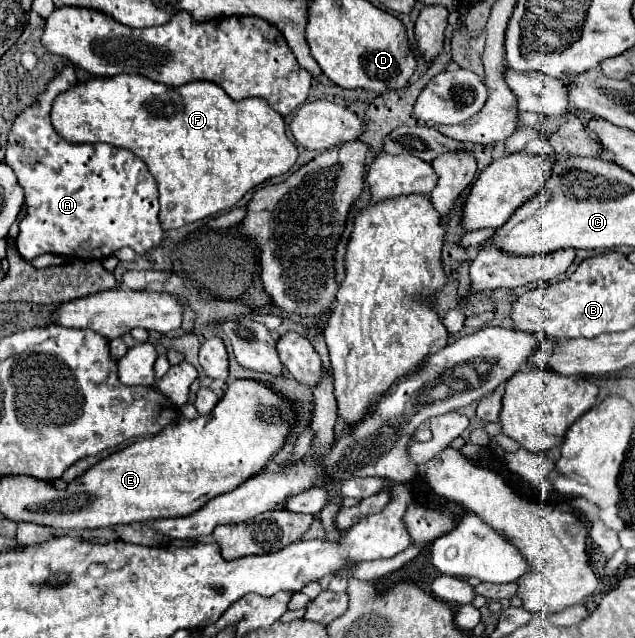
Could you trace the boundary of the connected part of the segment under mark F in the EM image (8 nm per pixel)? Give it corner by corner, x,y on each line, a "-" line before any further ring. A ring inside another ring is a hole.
132,74
90,78
56,96
52,102
50,120
58,136
62,136
66,142
106,142
126,148
142,158
158,184
160,222
164,230
182,228
216,212
234,208
248,190
256,188
268,178
286,174
298,158
298,150
286,136
286,124
278,112
274,112
262,98
244,98
236,102
214,82
188,82
178,88
168,88
144,76

